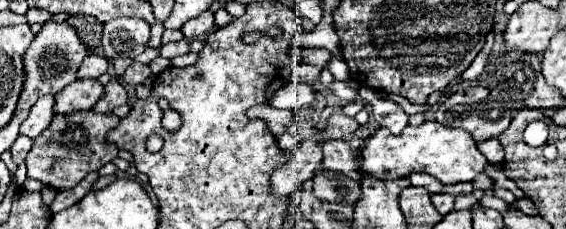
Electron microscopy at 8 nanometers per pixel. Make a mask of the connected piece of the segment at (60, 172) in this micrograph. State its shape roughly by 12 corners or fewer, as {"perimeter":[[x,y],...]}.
{"perimeter":[[113,113],[55,115],[27,177],[57,191],[113,161]]}

